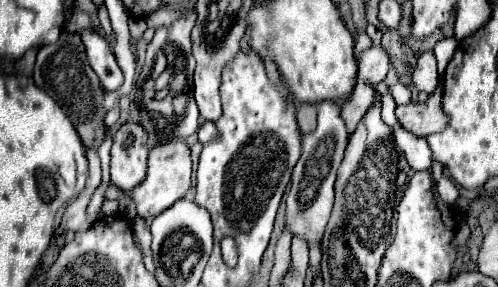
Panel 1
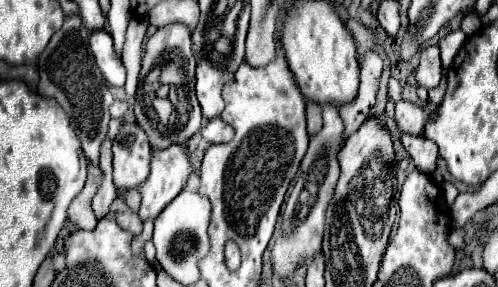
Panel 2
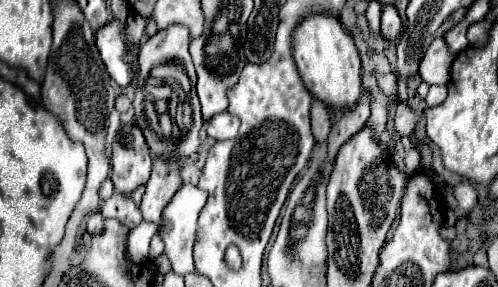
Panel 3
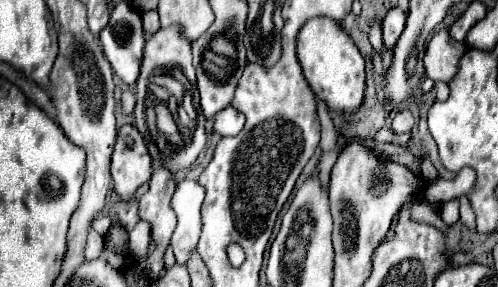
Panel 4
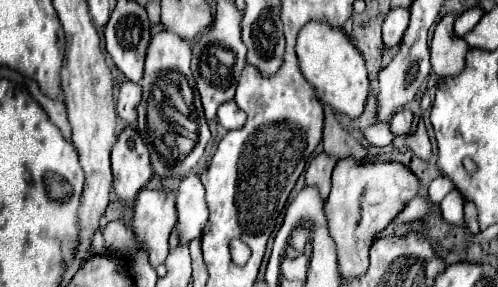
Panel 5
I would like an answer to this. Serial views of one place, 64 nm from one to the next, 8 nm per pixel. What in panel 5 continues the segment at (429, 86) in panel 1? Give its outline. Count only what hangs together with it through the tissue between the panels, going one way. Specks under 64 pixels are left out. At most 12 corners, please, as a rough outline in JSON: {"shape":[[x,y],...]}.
{"shape":[[446,14],[430,42],[430,66],[440,78],[460,74],[466,40]]}

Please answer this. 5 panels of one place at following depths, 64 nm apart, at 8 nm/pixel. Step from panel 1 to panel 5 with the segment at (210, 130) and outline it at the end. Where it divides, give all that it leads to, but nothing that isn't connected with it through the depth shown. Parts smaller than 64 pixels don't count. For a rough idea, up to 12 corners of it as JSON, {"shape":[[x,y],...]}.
{"shape":[[234,100],[218,108],[218,124],[234,130],[246,122],[246,114]]}

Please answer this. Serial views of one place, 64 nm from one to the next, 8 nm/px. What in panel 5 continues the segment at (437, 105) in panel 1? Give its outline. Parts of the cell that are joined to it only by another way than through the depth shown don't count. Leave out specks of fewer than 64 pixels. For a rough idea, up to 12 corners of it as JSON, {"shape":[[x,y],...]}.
{"shape":[[400,110],[390,128],[396,136],[408,134],[414,114]]}

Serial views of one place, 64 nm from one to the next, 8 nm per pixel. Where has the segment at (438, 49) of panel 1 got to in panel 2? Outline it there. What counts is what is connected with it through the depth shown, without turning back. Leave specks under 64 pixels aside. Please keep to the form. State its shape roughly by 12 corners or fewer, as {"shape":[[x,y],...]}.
{"shape":[[450,32],[438,42],[444,70],[452,64],[466,34]]}

